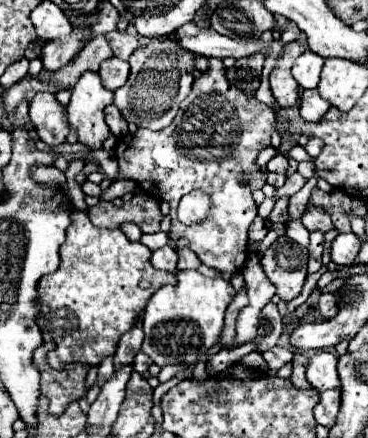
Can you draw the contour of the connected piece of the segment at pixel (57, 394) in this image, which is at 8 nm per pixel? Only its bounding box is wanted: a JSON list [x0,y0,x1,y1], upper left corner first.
[33,343,87,413]

